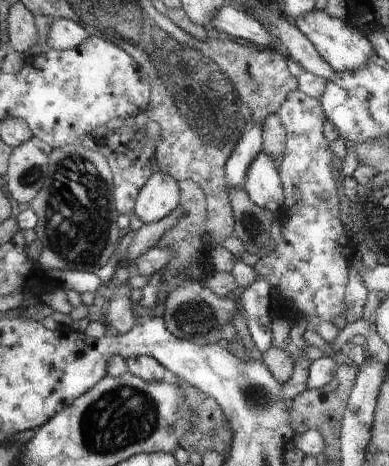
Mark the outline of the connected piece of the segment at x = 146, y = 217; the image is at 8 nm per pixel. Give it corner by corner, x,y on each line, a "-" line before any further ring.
155,172
139,193
133,213
144,224
157,223
172,214
180,205
179,182
167,173

